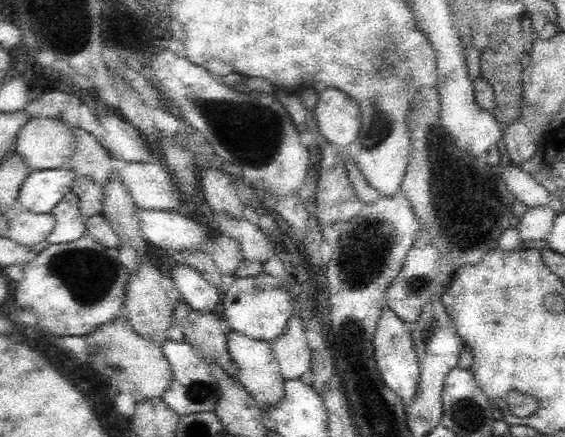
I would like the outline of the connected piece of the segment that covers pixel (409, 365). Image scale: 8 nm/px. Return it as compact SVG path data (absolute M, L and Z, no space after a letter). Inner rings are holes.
M383 308L373 346L375 346L377 368L383 376L383 382L403 400L403 404L407 404L417 392L419 378L421 378L421 364L419 364L419 356L417 356L411 332L407 330L405 322L399 320L399 316L395 316L395 312L391 312L389 308Z

